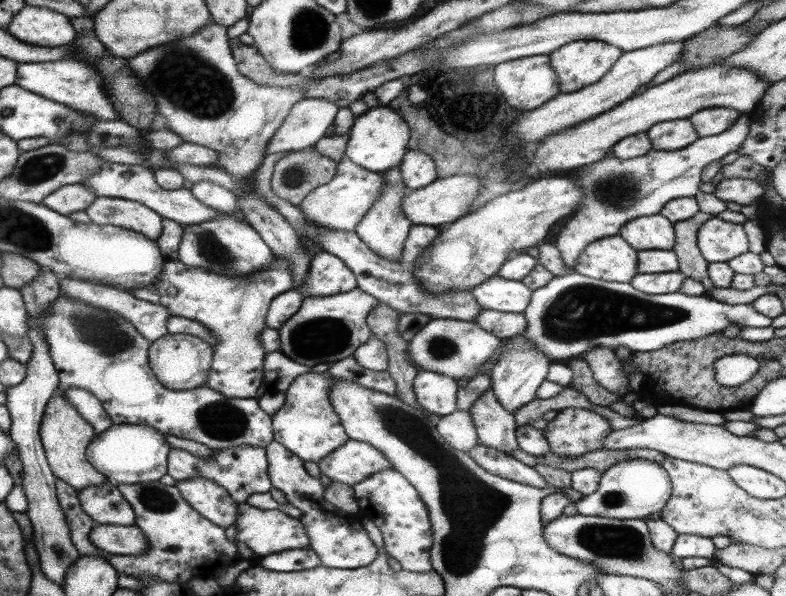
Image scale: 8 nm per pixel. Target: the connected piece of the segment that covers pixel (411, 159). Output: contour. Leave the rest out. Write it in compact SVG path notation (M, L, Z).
M409 149L399 166L408 190L416 190L439 178L432 157L422 151Z

